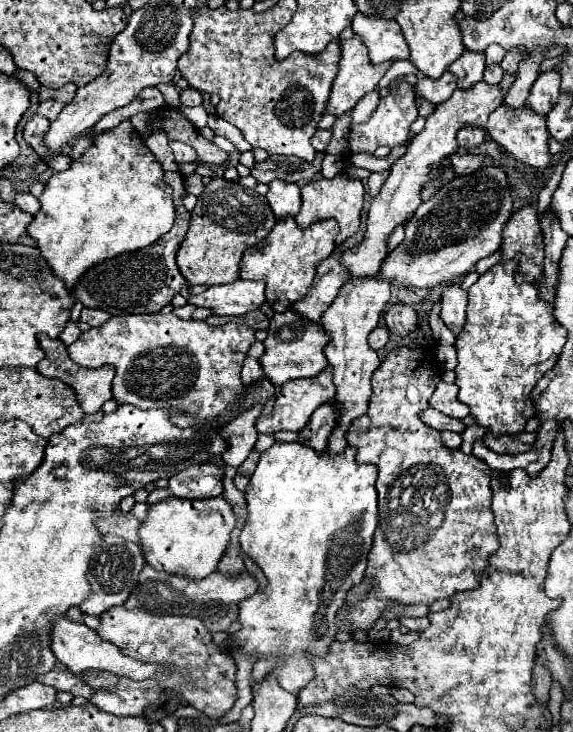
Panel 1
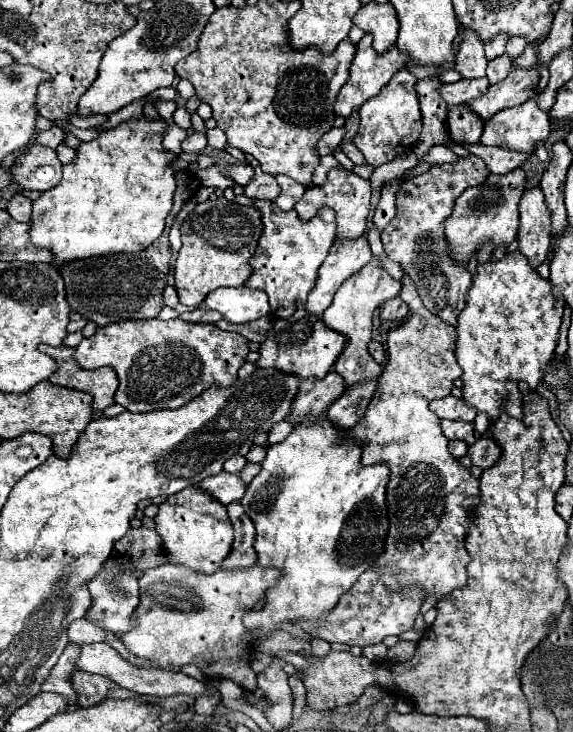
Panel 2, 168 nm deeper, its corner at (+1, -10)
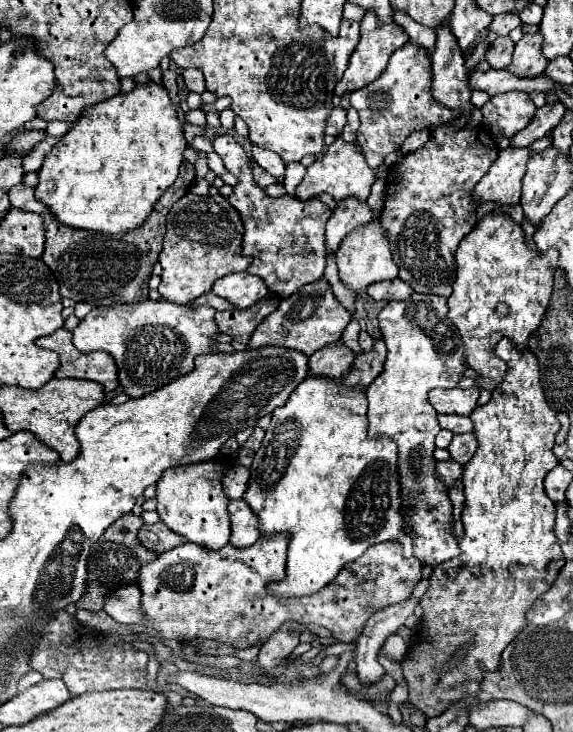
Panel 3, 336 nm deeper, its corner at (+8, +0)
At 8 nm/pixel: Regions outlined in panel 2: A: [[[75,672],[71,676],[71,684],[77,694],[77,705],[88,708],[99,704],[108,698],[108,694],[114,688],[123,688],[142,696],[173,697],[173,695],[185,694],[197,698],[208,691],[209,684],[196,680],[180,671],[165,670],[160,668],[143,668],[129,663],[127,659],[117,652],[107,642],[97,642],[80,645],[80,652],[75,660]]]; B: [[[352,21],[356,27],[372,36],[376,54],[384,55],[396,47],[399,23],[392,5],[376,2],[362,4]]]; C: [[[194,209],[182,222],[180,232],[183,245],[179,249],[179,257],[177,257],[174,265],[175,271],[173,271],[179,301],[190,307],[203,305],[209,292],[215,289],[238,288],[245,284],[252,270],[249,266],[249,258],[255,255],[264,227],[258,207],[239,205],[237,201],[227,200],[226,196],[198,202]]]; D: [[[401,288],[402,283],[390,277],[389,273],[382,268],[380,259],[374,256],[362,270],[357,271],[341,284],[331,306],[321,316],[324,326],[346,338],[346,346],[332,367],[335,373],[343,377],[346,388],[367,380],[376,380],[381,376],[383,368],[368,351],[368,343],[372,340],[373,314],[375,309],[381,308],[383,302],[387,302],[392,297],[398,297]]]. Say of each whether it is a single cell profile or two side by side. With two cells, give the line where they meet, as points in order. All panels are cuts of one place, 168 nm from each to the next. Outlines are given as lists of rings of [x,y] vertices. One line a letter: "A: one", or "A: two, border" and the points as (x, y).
A: two, border (76, 670), (102, 674), (118, 686)
B: one
C: one
D: one

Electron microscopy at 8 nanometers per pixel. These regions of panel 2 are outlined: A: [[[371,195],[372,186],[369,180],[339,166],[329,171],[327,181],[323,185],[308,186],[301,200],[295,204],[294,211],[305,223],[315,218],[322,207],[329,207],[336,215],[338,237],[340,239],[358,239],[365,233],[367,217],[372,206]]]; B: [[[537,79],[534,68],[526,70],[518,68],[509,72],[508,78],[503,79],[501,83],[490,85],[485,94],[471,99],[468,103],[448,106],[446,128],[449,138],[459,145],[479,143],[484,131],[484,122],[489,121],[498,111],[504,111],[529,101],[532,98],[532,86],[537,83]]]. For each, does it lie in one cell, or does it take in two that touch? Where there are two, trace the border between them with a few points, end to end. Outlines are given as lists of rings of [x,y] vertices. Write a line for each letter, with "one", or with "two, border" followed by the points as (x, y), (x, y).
A: one
B: two, border (463, 105), (474, 114), (484, 121)

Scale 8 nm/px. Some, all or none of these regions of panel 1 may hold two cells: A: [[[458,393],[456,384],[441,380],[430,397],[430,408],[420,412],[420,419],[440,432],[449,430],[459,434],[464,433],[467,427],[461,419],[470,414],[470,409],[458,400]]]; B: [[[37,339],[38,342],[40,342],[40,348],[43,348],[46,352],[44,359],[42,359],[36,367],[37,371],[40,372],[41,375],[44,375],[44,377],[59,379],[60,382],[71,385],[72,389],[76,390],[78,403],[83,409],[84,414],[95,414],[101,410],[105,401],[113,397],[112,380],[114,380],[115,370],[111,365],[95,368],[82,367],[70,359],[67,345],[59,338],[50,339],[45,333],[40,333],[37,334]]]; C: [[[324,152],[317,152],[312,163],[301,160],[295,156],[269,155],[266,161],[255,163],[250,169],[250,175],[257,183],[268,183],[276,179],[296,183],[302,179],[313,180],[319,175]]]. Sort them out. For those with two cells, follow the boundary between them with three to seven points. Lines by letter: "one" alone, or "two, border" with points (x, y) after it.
A: two, border (430, 407), (445, 413), (460, 420)
B: one
C: one

